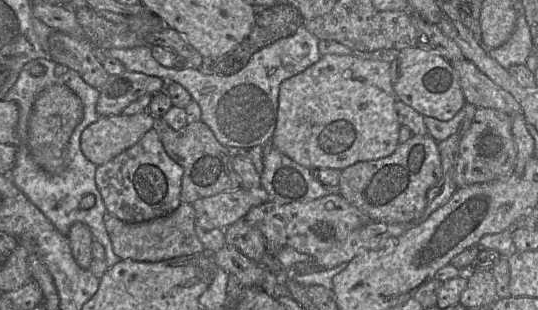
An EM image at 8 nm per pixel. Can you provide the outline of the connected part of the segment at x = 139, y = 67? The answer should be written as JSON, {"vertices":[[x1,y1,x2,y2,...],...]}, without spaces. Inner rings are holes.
{"vertices":[[301,25,296,33,290,37,280,39,271,45,254,53,247,65,232,75,218,75,206,72,204,69,195,69,190,66,167,68,159,64,152,56,148,44,129,49,111,48,103,51,103,57,113,57,120,61,125,70,156,76,165,82,175,82,182,85,201,109,201,121,213,132,219,143,229,149,263,146,270,143,276,128,278,115,278,96,280,84,295,76,316,63,320,58,319,39]]}

